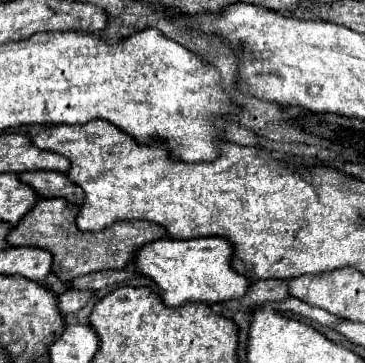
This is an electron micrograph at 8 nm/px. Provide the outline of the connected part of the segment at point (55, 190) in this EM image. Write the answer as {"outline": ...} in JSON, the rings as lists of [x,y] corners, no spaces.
{"outline":[[[26,171],[18,175],[26,185],[30,185],[40,197],[64,197],[70,203],[82,203],[82,189],[68,177],[56,171]]]}

